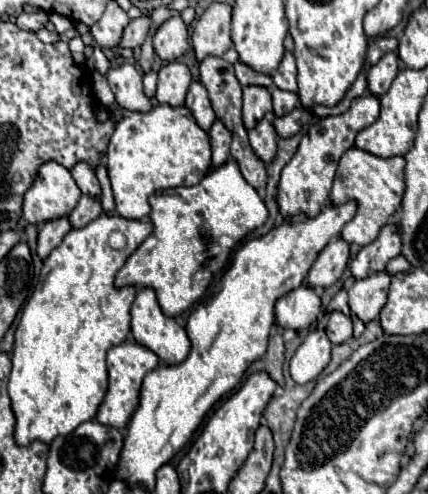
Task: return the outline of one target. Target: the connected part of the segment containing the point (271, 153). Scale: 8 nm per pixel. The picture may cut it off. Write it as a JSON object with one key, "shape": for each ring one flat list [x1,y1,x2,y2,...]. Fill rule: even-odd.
{"shape":[[263,118,263,122,259,122,259,126,255,126,255,130,249,130,249,142,251,142,257,158,263,164,271,164,275,160,277,134,267,118]]}

